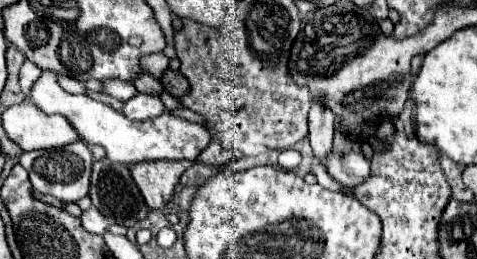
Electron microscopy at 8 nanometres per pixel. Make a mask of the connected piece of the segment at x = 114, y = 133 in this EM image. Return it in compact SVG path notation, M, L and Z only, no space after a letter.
M43 73L33 85L31 101L45 113L65 115L79 131L81 139L89 145L103 145L107 157L117 163L141 163L141 161L197 161L199 153L207 147L207 129L199 123L181 119L169 111L149 121L131 121L113 107L89 99L87 95L71 95L61 89L53 73Z

